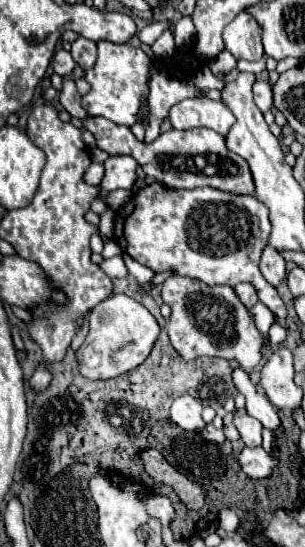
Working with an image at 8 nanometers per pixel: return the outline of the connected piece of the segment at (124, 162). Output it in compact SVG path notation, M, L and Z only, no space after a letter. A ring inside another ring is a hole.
M109 156L103 166L105 166L105 174L99 184L99 198L103 200L105 196L109 196L109 192L119 188L131 188L137 180L135 176L137 162L131 156Z

